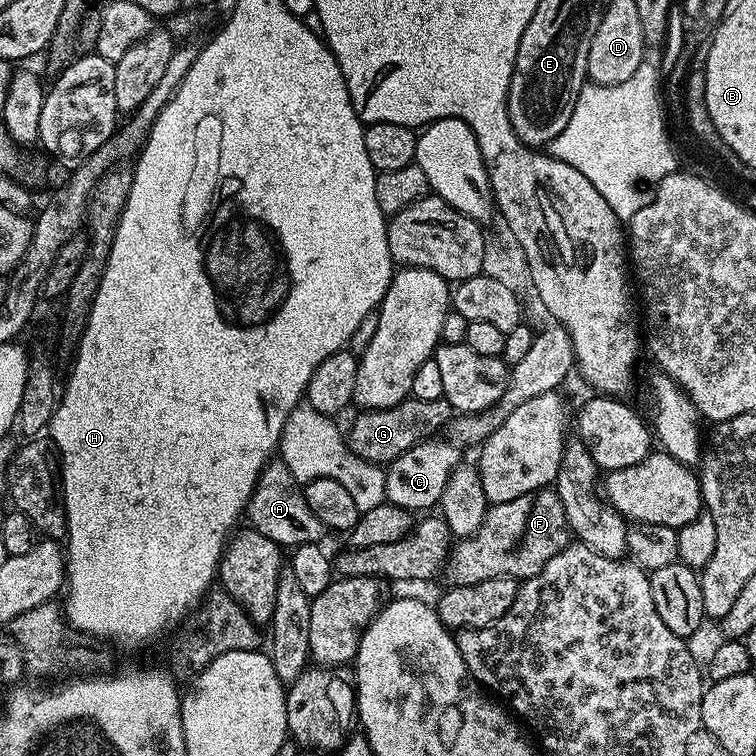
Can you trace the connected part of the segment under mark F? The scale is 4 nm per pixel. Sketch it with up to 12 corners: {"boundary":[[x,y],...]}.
{"boundary":[[551,487],[489,507],[453,543],[455,586],[530,579],[570,542]]}

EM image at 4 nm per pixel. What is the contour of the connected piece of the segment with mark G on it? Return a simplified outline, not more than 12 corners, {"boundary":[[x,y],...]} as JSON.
{"boundary":[[443,398],[355,413],[346,443],[387,466],[453,419]]}

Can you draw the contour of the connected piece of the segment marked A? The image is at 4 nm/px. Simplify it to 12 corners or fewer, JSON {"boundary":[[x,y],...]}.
{"boundary":[[273,458],[260,472],[247,523],[291,550],[326,529],[301,481]]}

